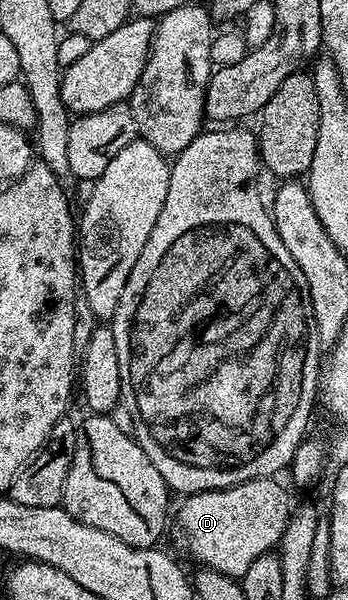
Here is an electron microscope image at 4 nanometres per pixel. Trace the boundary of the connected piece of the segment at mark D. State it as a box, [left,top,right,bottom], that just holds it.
[178,478,292,578]

